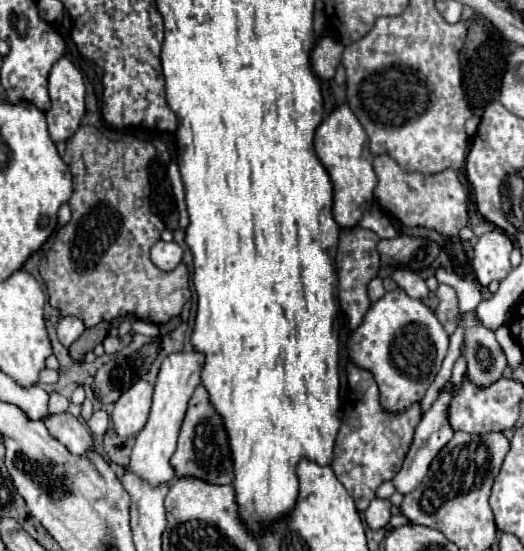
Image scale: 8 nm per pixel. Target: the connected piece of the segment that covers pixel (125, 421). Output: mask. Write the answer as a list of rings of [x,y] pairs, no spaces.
[[[146,380],[134,382],[130,390],[126,390],[118,402],[114,404],[112,422],[118,436],[136,436],[148,420],[152,402],[152,384]]]

